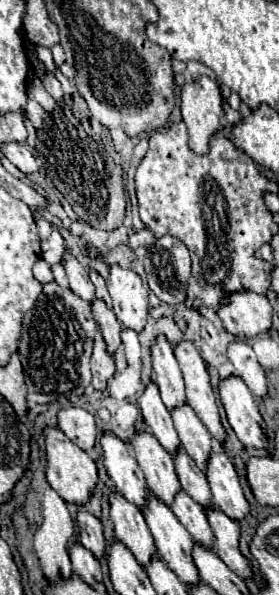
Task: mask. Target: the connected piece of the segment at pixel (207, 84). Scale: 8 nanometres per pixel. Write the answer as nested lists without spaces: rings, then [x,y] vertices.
[[[202,75],[196,81],[190,79],[182,87],[180,95],[182,119],[188,127],[190,149],[198,155],[208,153],[208,139],[220,127],[222,115],[222,97],[218,83]]]

